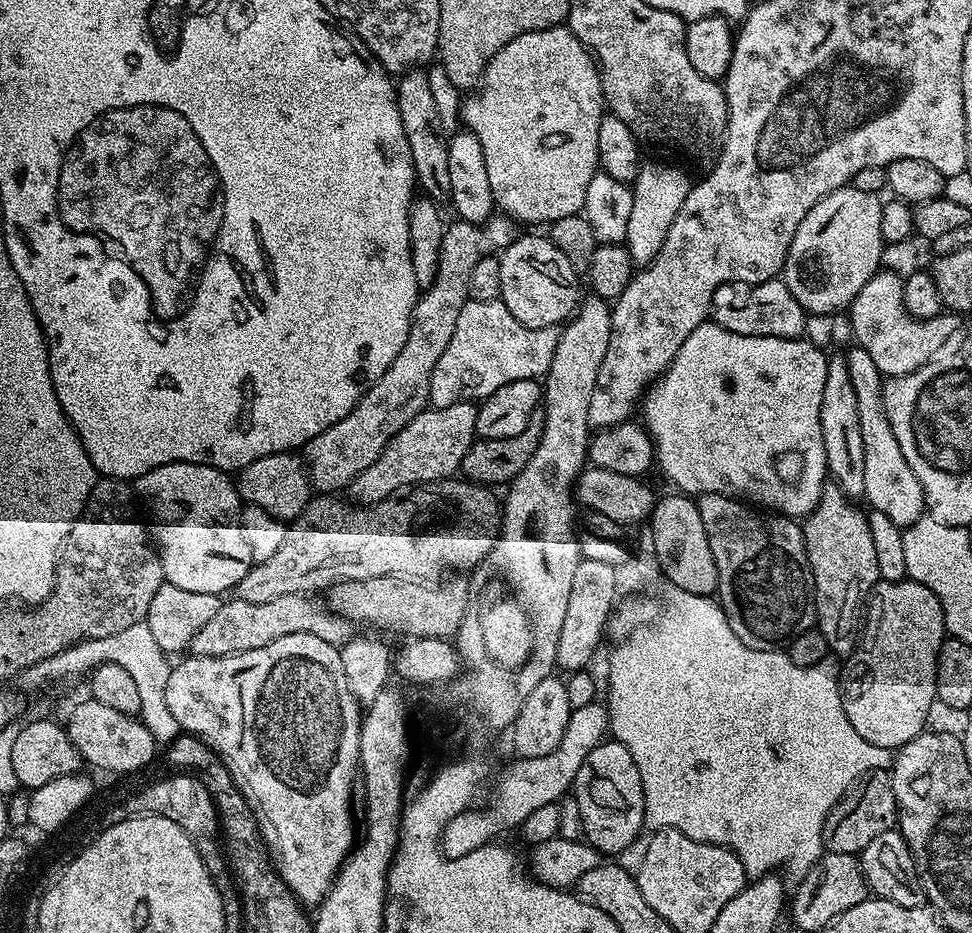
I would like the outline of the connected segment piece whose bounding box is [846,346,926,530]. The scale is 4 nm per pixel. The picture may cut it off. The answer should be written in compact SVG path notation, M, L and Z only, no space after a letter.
M852 346L846 352L850 386L854 386L854 398L858 398L858 426L862 426L862 450L866 454L866 490L863 499L869 500L871 511L886 514L901 530L908 528L925 515L922 482L910 470L910 462L894 438L894 430L886 418L884 409L884 386L878 366L870 359L870 354L859 346Z

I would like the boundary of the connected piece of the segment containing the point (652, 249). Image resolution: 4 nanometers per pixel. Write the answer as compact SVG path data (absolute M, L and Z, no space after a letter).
M643 163L640 172L632 183L633 209L630 210L629 225L626 226L625 248L635 267L652 264L661 253L662 245L669 234L670 226L681 209L682 202L688 197L690 180L674 166L666 164Z

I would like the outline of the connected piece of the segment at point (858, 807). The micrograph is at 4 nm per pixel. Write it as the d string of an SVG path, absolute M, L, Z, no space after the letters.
M875 768L872 772L853 780L844 791L844 797L832 807L824 823L824 846L830 852L851 852L859 854L864 851L878 834L893 831L898 824L896 799L892 774L888 768Z

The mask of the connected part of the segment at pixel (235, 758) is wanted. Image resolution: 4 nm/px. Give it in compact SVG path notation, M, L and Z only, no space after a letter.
M290 634L286 638L278 638L278 642L270 642L270 646L262 646L258 650L246 650L242 654L229 656L194 656L189 655L179 665L173 667L170 678L166 682L166 706L170 706L170 714L174 714L178 726L189 736L196 736L206 746L213 748L218 758L230 770L230 778L242 790L246 802L250 802L250 810L254 810L256 820L260 824L260 833L264 836L265 845L274 857L277 874L286 882L289 890L296 895L301 905L320 905L326 898L330 886L336 881L336 875L354 847L352 840L352 783L358 780L360 767L360 722L362 705L350 690L350 682L346 680L346 670L342 670L340 648L330 642L322 642L322 638L314 638L314 634Z

